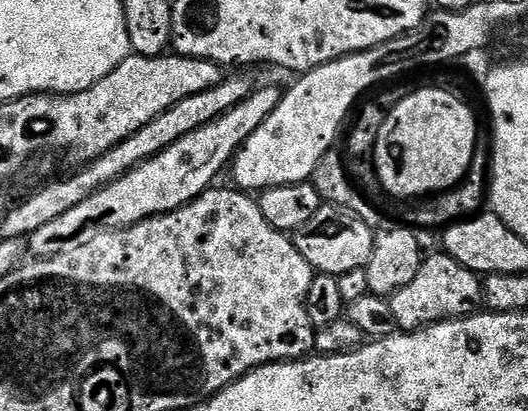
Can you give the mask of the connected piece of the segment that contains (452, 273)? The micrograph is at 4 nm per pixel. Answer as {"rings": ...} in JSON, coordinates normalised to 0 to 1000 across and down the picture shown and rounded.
{"rings":[[[826,613],[818,628],[816,620],[803,625],[790,672],[782,672],[780,686],[767,691],[767,701],[741,718],[737,732],[744,749],[744,769],[752,769],[758,805],[801,803],[807,793],[822,793],[826,783],[848,783],[854,774],[884,774],[892,764],[909,762],[915,745],[915,689],[909,669],[898,667],[848,618]]]}

